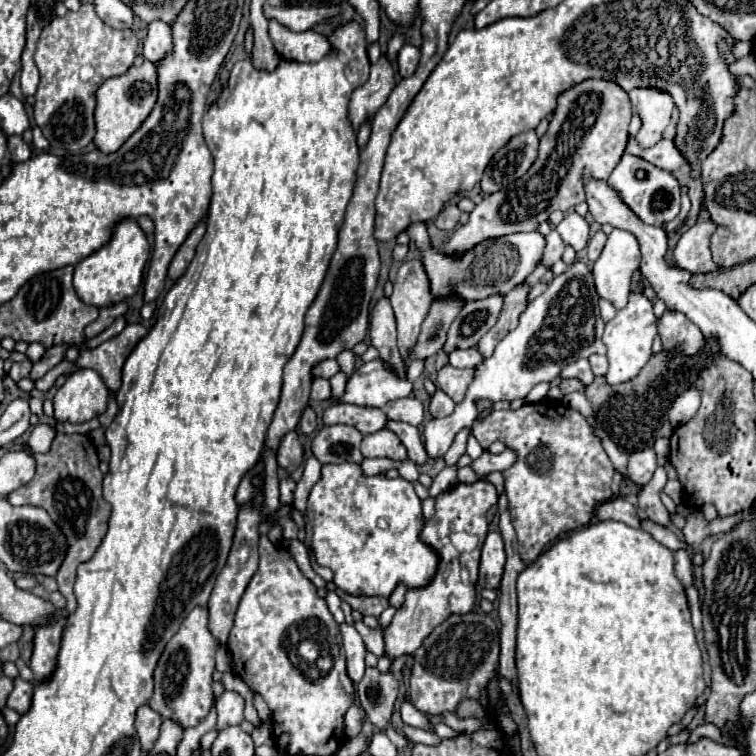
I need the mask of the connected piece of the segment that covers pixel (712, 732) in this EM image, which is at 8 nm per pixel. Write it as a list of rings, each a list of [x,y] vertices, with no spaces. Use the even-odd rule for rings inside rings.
[[[702,723],[702,725],[698,725],[698,727],[692,731],[690,739],[696,741],[696,739],[702,739],[702,737],[710,737],[710,739],[714,739],[714,741],[720,741],[720,739],[722,739],[722,731],[720,731],[714,723]]]

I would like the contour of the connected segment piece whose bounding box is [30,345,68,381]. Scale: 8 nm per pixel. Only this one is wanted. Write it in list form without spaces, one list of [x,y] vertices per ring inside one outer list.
[[[58,345],[58,347],[46,349],[44,357],[34,363],[34,369],[32,369],[30,379],[32,379],[32,381],[38,381],[40,377],[44,377],[46,371],[50,371],[54,365],[58,365],[58,363],[64,359],[64,351],[66,351],[66,349],[68,349],[66,345]]]

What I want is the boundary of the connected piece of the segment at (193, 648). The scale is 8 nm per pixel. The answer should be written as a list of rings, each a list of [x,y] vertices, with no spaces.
[[[192,609],[188,617],[182,621],[178,633],[166,645],[158,667],[154,671],[154,695],[150,699],[150,707],[162,717],[172,719],[186,727],[196,727],[210,713],[216,697],[212,693],[212,673],[214,673],[214,653],[216,639],[208,631],[208,611]]]

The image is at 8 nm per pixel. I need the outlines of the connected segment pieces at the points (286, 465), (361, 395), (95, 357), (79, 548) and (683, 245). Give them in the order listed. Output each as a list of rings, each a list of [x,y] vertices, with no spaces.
[[[290,431],[282,437],[278,453],[276,453],[276,461],[278,461],[278,467],[286,469],[288,473],[294,473],[302,465],[304,449],[302,449],[302,443],[298,441],[296,431]]]
[[[370,361],[358,367],[346,383],[340,403],[352,403],[360,407],[384,407],[392,399],[402,399],[412,393],[414,381],[424,371],[424,361],[412,361],[408,369],[408,379],[396,379],[382,361]]]
[[[130,323],[118,337],[112,337],[110,341],[104,341],[102,345],[98,345],[94,349],[88,349],[88,347],[80,349],[76,367],[78,369],[90,367],[90,369],[98,371],[100,377],[104,379],[106,387],[110,391],[118,391],[120,377],[122,377],[122,365],[124,365],[126,357],[132,353],[132,349],[136,347],[136,343],[146,333],[148,333],[148,329],[144,325]]]
[[[58,433],[48,453],[34,453],[30,445],[24,445],[24,451],[36,459],[36,475],[30,483],[12,491],[8,495],[8,501],[12,505],[36,505],[46,509],[52,521],[62,529],[68,549],[56,573],[56,581],[60,593],[68,599],[66,609],[74,611],[76,599],[72,587],[76,581],[76,567],[94,555],[100,539],[104,537],[106,519],[110,513],[110,507],[102,497],[102,473],[98,469],[96,447],[88,435]]]
[[[702,205],[698,221],[680,235],[674,251],[672,251],[672,265],[690,271],[692,275],[710,273],[718,269],[710,253],[710,237],[714,235],[714,221],[710,221],[710,213],[706,205]]]

